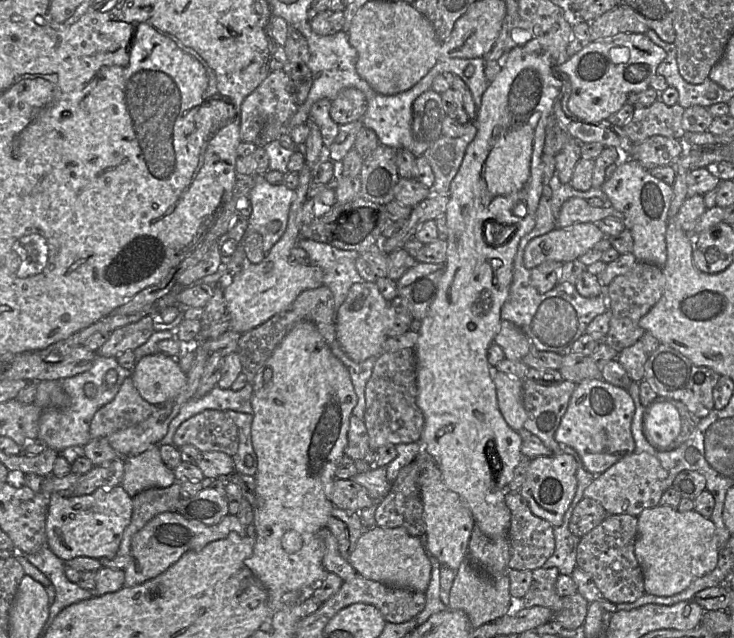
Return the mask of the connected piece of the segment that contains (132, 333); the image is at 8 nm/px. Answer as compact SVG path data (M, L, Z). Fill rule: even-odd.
M147 315L137 322L115 329L109 339L96 351L101 357L117 357L127 350L135 350L154 333L154 316Z

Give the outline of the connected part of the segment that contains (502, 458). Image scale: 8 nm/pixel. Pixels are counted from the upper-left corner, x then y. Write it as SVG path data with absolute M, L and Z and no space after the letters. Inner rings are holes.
M532 38L526 44L515 47L504 54L504 63L501 71L491 81L482 96L482 104L478 110L475 120L477 133L474 139L467 146L461 166L450 185L449 202L447 205L445 218L448 227L447 252L445 270L438 283L437 295L430 305L426 316L421 321L421 328L418 331L418 339L414 348L416 357L417 372L417 405L424 415L424 427L419 442L422 445L423 452L430 455L439 467L442 479L445 485L452 491L456 492L468 504L475 524L480 530L490 538L508 537L508 530L511 521L511 510L504 503L504 493L507 489L500 489L497 482L505 471L505 483L509 477L513 477L514 469L524 457L521 453L522 438L518 431L513 430L503 418L497 400L496 386L494 380L490 376L490 364L487 358L487 352L491 344L494 342L495 336L500 330L501 309L508 298L509 290L513 278L513 263L517 253L517 248L522 237L528 234L536 224L536 213L538 203L542 195L543 188L543 171L542 171L542 155L545 143L546 125L549 117L553 112L553 105L556 97L562 88L562 82L554 75L552 68L552 54L546 50L542 50L542 45L537 38ZM523 203L527 207L525 217L514 215L513 208L515 205ZM497 223L504 227L515 227L512 236L502 244L488 244L484 238L485 224ZM493 469L498 469L498 476L493 473Z

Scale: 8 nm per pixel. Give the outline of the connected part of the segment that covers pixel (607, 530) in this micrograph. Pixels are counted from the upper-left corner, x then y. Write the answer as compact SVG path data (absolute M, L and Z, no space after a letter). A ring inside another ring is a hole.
M608 514L577 546L577 566L591 575L603 597L613 603L630 603L644 593L641 567L635 555L638 518L629 514Z

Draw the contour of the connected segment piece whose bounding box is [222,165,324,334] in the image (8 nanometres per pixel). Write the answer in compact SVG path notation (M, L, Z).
M305 165L299 172L299 184L295 189L296 198L290 207L288 226L284 235L260 263L246 263L222 285L226 312L230 315L230 331L244 334L287 309L304 290L323 285L324 273L320 267L299 263L290 254L301 239L302 209L310 188L311 171L309 166Z

